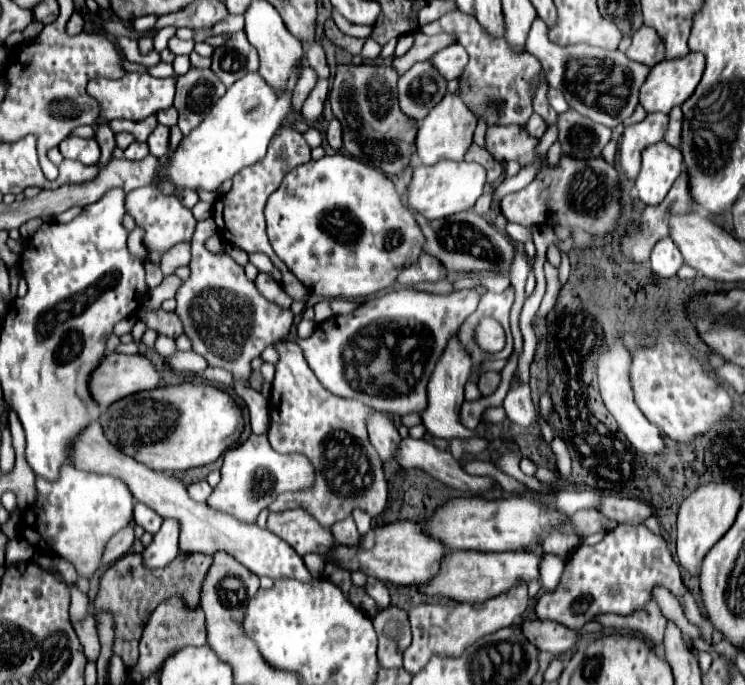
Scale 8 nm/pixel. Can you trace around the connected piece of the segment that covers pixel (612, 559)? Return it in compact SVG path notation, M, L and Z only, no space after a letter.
M620 523L614 531L606 533L606 537L598 545L576 547L576 551L566 561L560 585L550 593L540 595L534 611L538 619L550 619L562 623L568 629L580 629L584 623L602 613L628 615L636 609L642 609L644 603L652 599L654 585L664 585L676 597L684 597L686 619L696 625L702 633L702 639L712 645L712 623L708 623L708 619L702 615L700 605L696 605L694 597L684 587L680 569L672 559L666 539L652 533L644 525Z

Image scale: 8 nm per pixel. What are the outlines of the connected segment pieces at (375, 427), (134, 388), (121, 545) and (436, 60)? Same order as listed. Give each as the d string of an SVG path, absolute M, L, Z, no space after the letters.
M372 411L368 417L368 433L370 433L370 443L380 455L384 463L394 461L396 457L396 447L400 445L400 435L394 423L380 411Z
M106 353L92 379L88 379L88 391L92 391L92 399L104 409L116 399L154 389L158 381L158 371L146 357Z
M130 521L122 531L118 531L106 545L104 549L104 557L102 557L102 565L112 565L114 561L118 561L120 557L124 557L132 543L134 543L134 521Z
M454 43L454 45L438 51L432 57L432 63L446 79L458 79L460 71L464 71L464 67L468 63L468 53L464 51L464 47L460 47L460 43Z

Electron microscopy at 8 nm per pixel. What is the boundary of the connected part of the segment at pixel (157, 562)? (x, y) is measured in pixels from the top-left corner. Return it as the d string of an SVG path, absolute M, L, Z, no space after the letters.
M164 519L160 531L154 535L154 541L142 553L146 567L168 565L180 553L178 535L180 535L180 523L176 523L176 519Z

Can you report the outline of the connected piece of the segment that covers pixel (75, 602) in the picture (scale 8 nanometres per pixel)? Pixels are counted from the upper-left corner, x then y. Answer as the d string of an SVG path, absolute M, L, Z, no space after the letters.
M70 585L72 589L72 607L70 607L70 621L78 623L88 615L88 597L76 589L76 585Z

